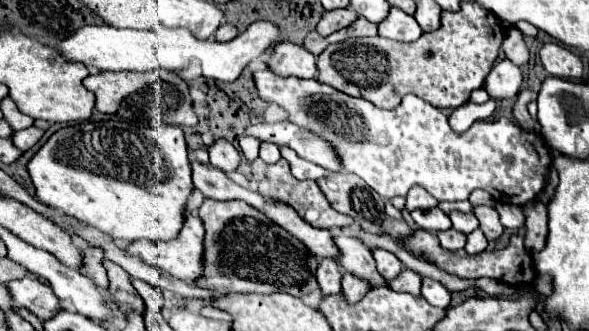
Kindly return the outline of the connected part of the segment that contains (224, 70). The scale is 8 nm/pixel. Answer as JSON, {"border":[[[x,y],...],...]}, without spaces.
{"border":[[[254,22],[246,32],[238,34],[230,42],[218,42],[214,38],[198,40],[186,28],[164,28],[156,26],[154,30],[126,30],[114,26],[84,26],[74,32],[70,38],[62,40],[58,52],[74,62],[82,62],[86,66],[96,66],[100,70],[134,70],[134,72],[150,72],[150,70],[184,70],[188,66],[200,66],[202,76],[222,82],[234,82],[240,72],[260,54],[264,54],[270,46],[278,42],[280,30],[272,22]]]}

